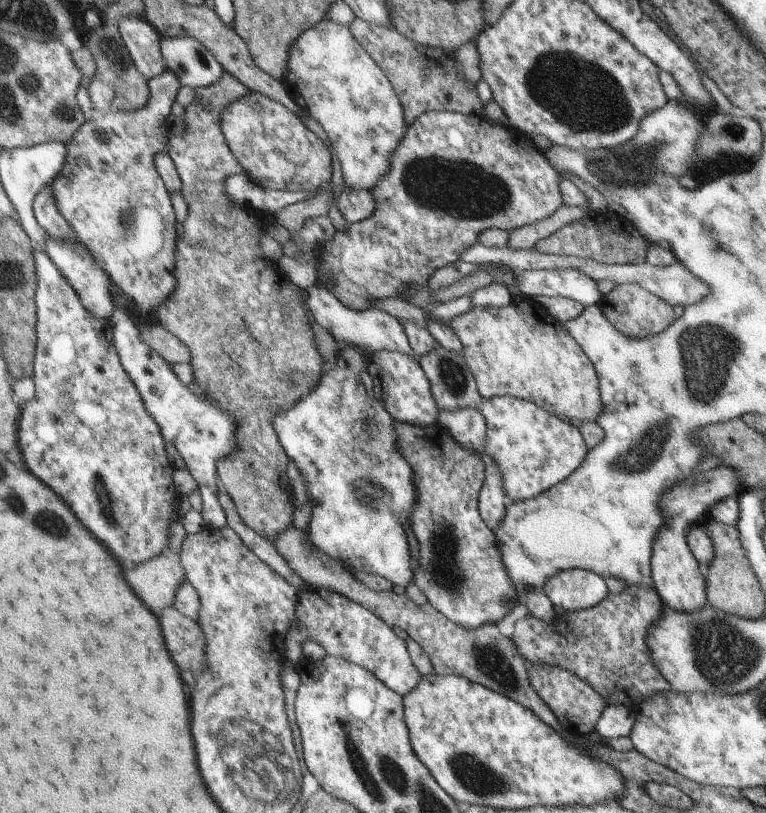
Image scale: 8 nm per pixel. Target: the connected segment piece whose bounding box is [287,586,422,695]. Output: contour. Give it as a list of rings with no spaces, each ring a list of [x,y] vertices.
[[[310,586],[300,594],[299,623],[289,630],[287,658],[298,665],[304,658],[305,643],[311,639],[321,644],[330,655],[342,657],[373,672],[386,686],[399,695],[412,690],[422,676],[412,662],[405,640],[399,638],[383,620],[350,600],[345,594],[332,589]]]

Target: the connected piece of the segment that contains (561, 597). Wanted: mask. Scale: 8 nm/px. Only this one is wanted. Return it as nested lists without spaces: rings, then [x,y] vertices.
[[[578,569],[559,572],[546,581],[543,590],[553,604],[567,611],[583,611],[595,607],[609,595],[601,576]]]

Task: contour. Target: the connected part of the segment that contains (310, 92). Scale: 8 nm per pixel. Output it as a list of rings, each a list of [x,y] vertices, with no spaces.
[[[324,20],[297,40],[291,51],[285,83],[302,109],[310,111],[331,136],[332,148],[342,162],[347,188],[370,190],[380,184],[392,169],[393,154],[408,132],[404,106],[390,78],[355,38],[350,27]]]

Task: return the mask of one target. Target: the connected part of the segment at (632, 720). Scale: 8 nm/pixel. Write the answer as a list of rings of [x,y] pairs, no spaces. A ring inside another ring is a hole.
[[[608,705],[595,726],[596,734],[602,738],[630,736],[637,724],[637,713],[624,705]]]

